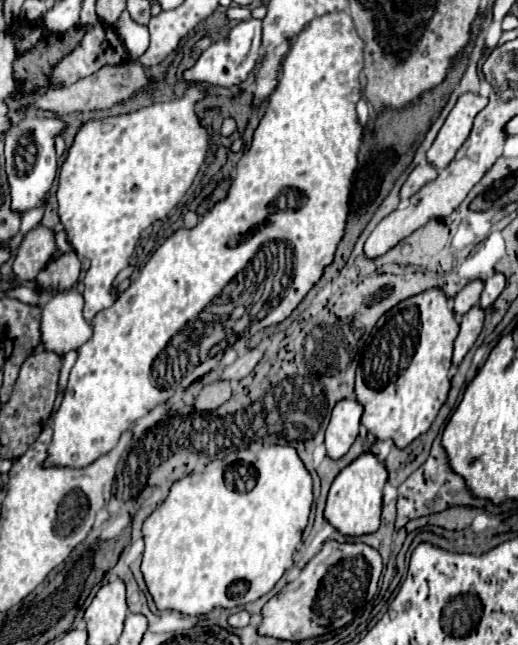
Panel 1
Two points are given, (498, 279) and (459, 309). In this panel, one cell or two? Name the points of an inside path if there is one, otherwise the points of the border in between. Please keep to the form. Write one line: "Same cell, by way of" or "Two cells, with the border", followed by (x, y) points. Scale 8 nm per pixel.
Two cells, with the border (479, 304), (481, 292), (484, 288), (483, 282)

